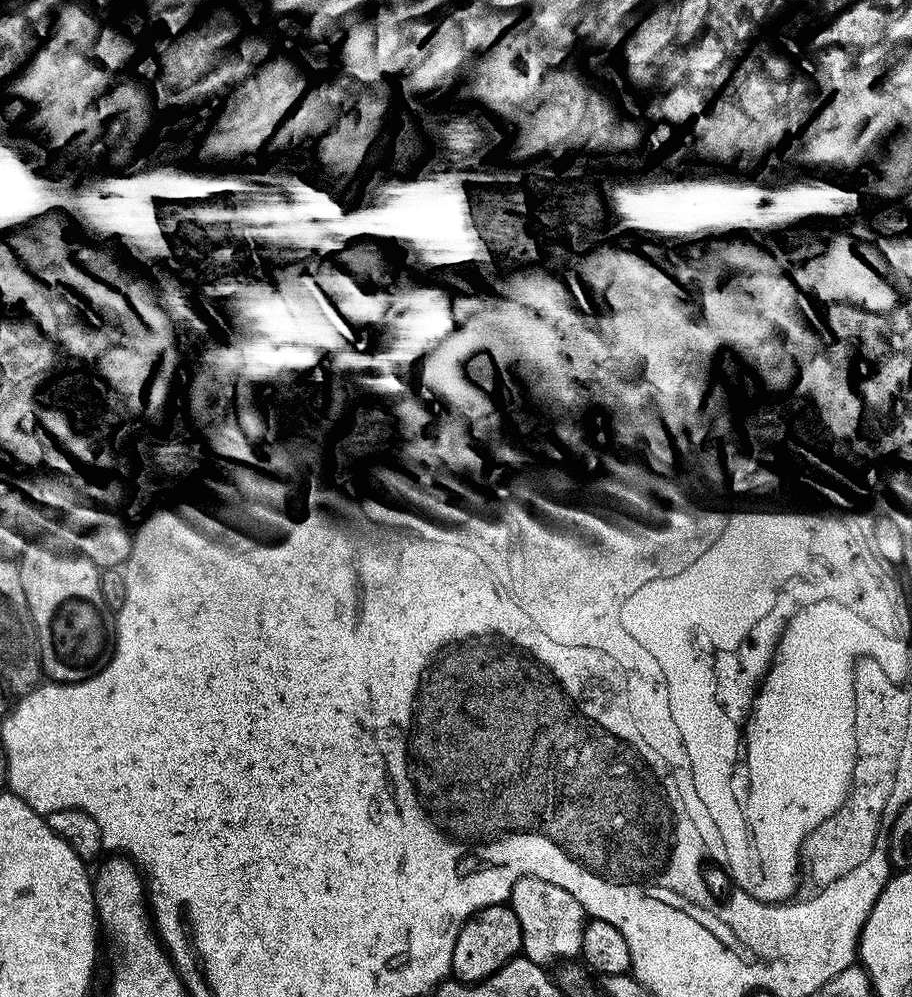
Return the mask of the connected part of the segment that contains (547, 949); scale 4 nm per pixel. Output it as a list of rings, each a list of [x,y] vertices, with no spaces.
[[[527,876],[514,882],[510,907],[522,926],[522,952],[529,960],[549,966],[555,960],[564,960],[567,956],[580,956],[586,913],[574,894],[566,894],[566,890],[562,890],[562,886],[554,886],[554,882]]]

